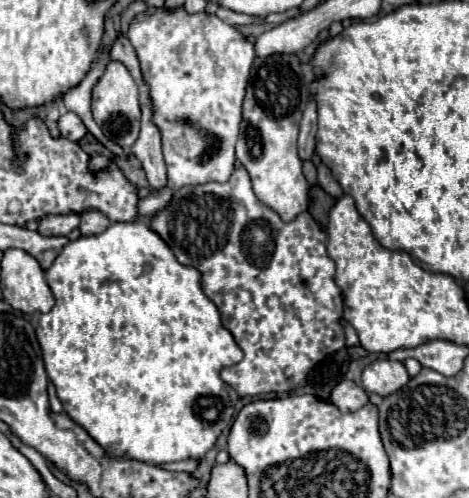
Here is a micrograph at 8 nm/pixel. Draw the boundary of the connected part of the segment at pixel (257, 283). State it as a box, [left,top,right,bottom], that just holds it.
[150,166,346,396]

